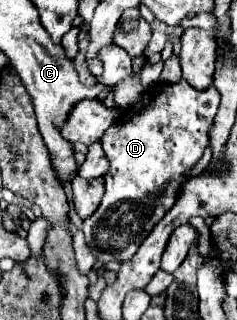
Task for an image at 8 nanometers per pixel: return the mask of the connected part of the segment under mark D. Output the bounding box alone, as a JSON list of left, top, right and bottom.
[82,80,220,260]

